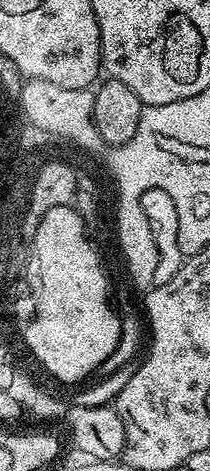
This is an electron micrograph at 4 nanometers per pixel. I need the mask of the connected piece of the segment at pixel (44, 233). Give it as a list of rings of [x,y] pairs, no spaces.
[[[74,206],[52,208],[40,220],[32,243],[32,262],[40,270],[44,280],[44,300],[40,302],[38,322],[30,326],[30,346],[37,349],[37,356],[61,377],[78,378],[95,363],[101,365],[112,356],[122,336],[122,319],[112,305],[112,290],[106,287],[106,274],[102,271],[102,262],[96,251],[86,239],[88,229]]]

